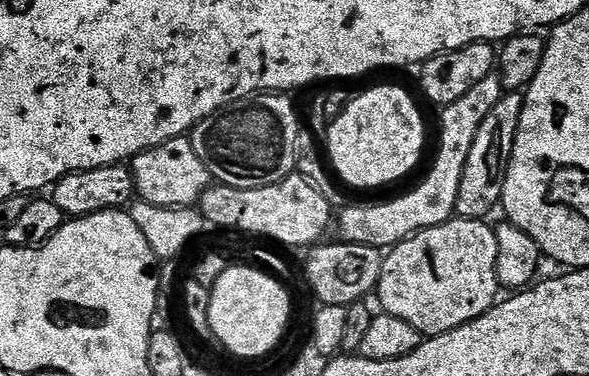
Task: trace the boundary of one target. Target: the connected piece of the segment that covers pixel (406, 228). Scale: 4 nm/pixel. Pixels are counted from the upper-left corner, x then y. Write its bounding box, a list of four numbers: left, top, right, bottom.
[336,75,503,251]

